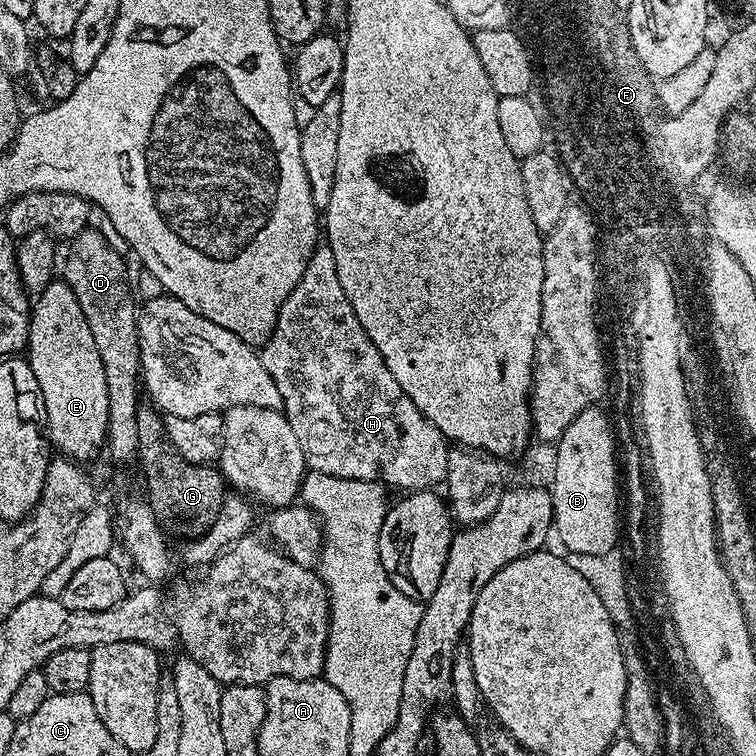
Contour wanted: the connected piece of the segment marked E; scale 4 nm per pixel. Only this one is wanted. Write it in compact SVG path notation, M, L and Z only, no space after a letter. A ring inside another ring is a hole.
M53 279L35 297L28 318L28 365L38 378L38 390L42 401L42 416L46 421L46 435L51 447L56 448L61 457L77 462L92 460L105 447L108 438L108 391L106 390L106 370L102 370L102 358L98 358L98 346L94 346L94 334L86 326L86 314L74 298L74 290L63 279Z

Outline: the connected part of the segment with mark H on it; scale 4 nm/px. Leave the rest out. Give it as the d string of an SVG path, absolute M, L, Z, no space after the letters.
M326 242L312 252L310 262L306 262L306 274L290 290L286 302L280 304L274 330L259 353L262 366L266 366L274 386L278 386L278 394L282 394L284 417L290 422L290 430L294 430L305 465L311 471L351 480L378 480L389 489L432 490L443 485L448 473L449 441L410 402L402 386L394 382L394 374L386 370L382 354L362 330L350 298L346 298L346 290L338 282L334 250Z

